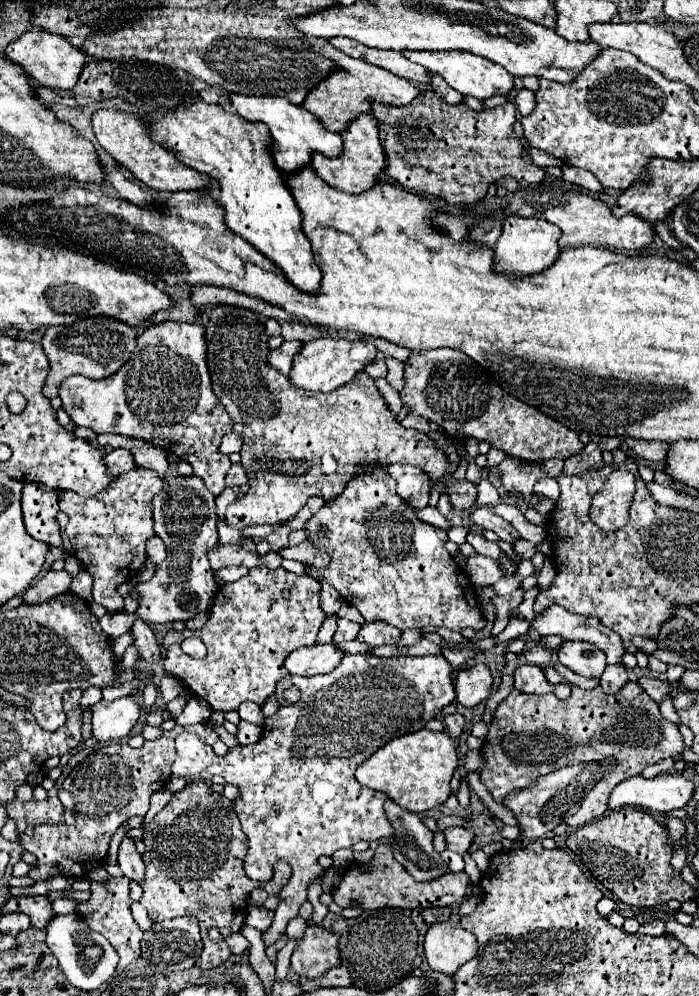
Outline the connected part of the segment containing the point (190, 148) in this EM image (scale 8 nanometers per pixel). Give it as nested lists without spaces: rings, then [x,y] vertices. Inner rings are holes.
[[[199,98],[191,106],[181,106],[167,114],[153,114],[149,126],[151,126],[151,140],[157,140],[157,144],[175,152],[179,156],[179,162],[187,164],[197,172],[205,172],[219,182],[221,186],[219,204],[225,210],[225,224],[231,232],[245,238],[255,250],[259,250],[273,264],[277,264],[285,280],[293,284],[297,290],[307,294],[319,292],[323,274],[313,260],[311,244],[301,228],[303,216],[293,202],[295,198],[291,196],[291,190],[285,184],[285,176],[275,168],[275,160],[271,160],[271,134],[267,132],[267,126],[263,122],[247,122],[241,116],[227,112],[219,104],[207,104]]]

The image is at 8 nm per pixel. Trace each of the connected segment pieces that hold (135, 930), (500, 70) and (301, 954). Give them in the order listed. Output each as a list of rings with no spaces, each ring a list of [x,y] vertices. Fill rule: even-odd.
[[[109,878],[107,886],[91,882],[91,900],[79,904],[79,916],[89,924],[91,930],[103,934],[119,954],[117,970],[125,970],[135,958],[139,958],[139,940],[143,936],[141,928],[131,916],[131,898],[129,898],[129,878]]]
[[[405,50],[403,52],[405,58],[409,58],[411,62],[417,62],[425,68],[429,68],[433,74],[439,74],[445,78],[445,82],[455,88],[457,92],[461,94],[471,94],[479,100],[487,100],[495,94],[503,94],[507,96],[515,82],[513,82],[513,76],[499,64],[491,62],[491,60],[483,60],[481,56],[475,56],[471,52],[409,52]]]
[[[309,926],[309,928],[305,930],[299,946],[295,948],[295,952],[293,952],[293,956],[291,956],[291,968],[293,968],[299,976],[319,978],[319,976],[325,974],[329,968],[341,966],[337,942],[339,942],[339,936],[337,936],[337,934],[327,932],[327,930],[321,928],[321,926]]]

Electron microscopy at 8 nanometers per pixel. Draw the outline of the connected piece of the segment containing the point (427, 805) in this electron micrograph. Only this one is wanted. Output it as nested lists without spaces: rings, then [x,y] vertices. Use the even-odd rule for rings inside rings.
[[[419,730],[399,736],[369,756],[357,770],[359,784],[385,792],[395,804],[411,812],[425,812],[441,806],[451,796],[451,778],[459,766],[459,754],[447,732]]]

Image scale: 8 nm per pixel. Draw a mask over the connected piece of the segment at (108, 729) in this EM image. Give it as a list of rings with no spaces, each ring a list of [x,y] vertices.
[[[125,696],[113,702],[101,700],[93,706],[93,736],[97,740],[119,740],[131,734],[141,714],[139,700]]]

